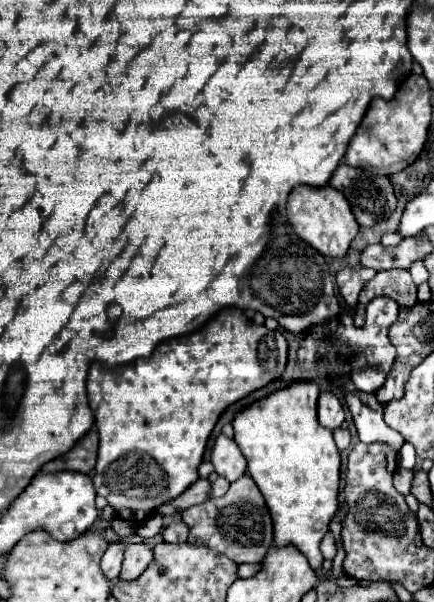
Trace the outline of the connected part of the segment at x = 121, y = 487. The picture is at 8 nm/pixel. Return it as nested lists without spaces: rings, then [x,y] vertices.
[[[225,307],[197,331],[167,339],[153,351],[151,357],[135,359],[125,365],[125,373],[101,363],[91,363],[87,397],[89,407],[95,413],[95,427],[99,431],[97,473],[93,477],[97,495],[103,495],[121,519],[135,523],[143,521],[159,505],[175,499],[199,479],[197,467],[223,409],[281,377],[285,361],[287,341],[279,329],[269,331],[265,325],[253,325],[243,311]]]

